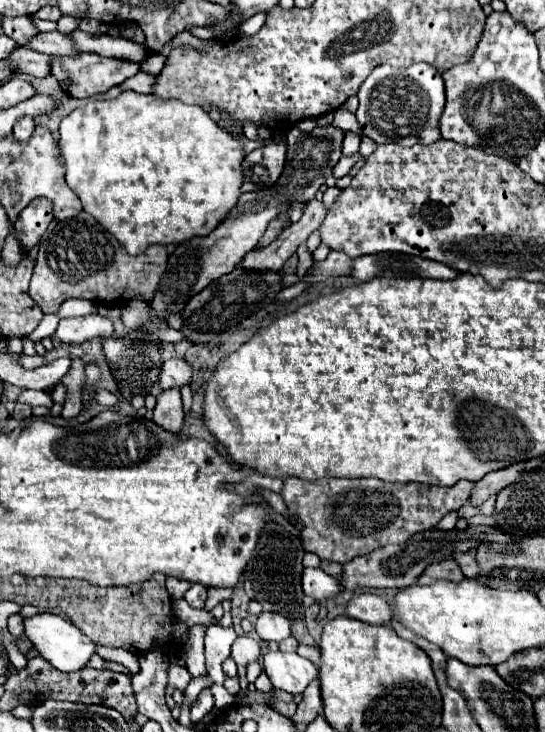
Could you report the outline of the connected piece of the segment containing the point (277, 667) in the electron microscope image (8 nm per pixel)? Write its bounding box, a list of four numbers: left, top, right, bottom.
[264,651,318,695]

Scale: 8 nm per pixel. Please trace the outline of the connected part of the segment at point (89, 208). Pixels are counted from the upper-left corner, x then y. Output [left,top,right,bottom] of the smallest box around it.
[60,91,246,255]

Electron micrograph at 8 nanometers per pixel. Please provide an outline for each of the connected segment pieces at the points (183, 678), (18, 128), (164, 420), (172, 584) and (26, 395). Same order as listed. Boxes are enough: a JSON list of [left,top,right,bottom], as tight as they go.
[[168,665,190,691],[14,117,34,141],[152,391,184,435],[166,577,190,599],[18,391,54,407]]

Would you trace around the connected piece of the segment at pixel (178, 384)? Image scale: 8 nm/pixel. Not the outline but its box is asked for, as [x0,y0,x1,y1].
[160,359,192,389]

